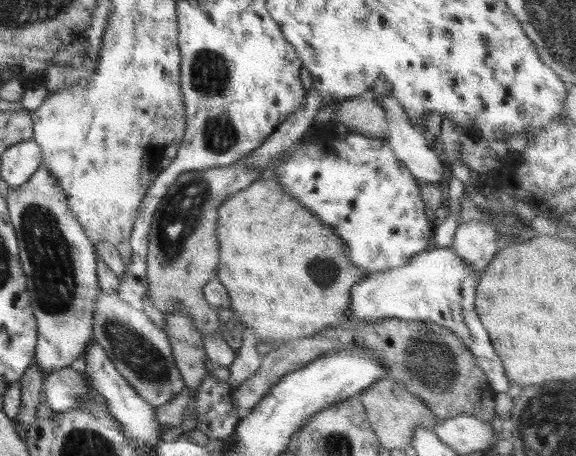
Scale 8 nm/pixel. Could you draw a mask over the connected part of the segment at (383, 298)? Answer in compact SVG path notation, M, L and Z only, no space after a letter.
M435 247L433 250L415 255L405 266L376 272L356 284L351 291L351 310L348 311L348 316L345 316L343 322L367 324L367 322L378 319L401 319L440 324L442 328L448 328L454 336L458 336L464 342L464 346L472 352L472 356L477 360L478 368L482 368L484 377L487 378L487 384L492 390L496 394L507 393L511 385L502 366L502 360L496 354L488 332L475 312L475 294L479 284L479 280L477 281L476 278L475 273L470 270L470 264L466 263L464 258L457 256L452 247Z

